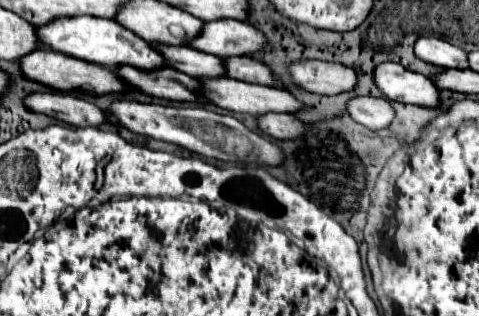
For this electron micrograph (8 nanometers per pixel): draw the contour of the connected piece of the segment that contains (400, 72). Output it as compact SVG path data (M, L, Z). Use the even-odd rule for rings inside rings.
M382 63L376 69L376 85L390 101L420 105L420 107L440 107L440 89L434 87L432 79L414 73L398 63Z

